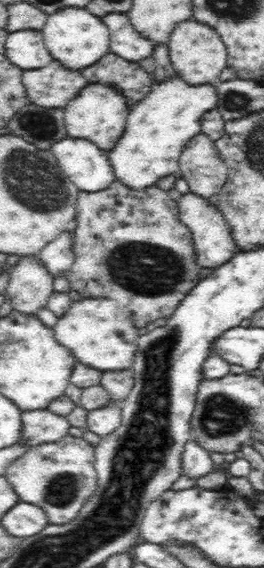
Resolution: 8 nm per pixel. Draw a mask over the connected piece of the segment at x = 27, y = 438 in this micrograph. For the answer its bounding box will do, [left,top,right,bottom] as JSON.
[18,411,70,447]

